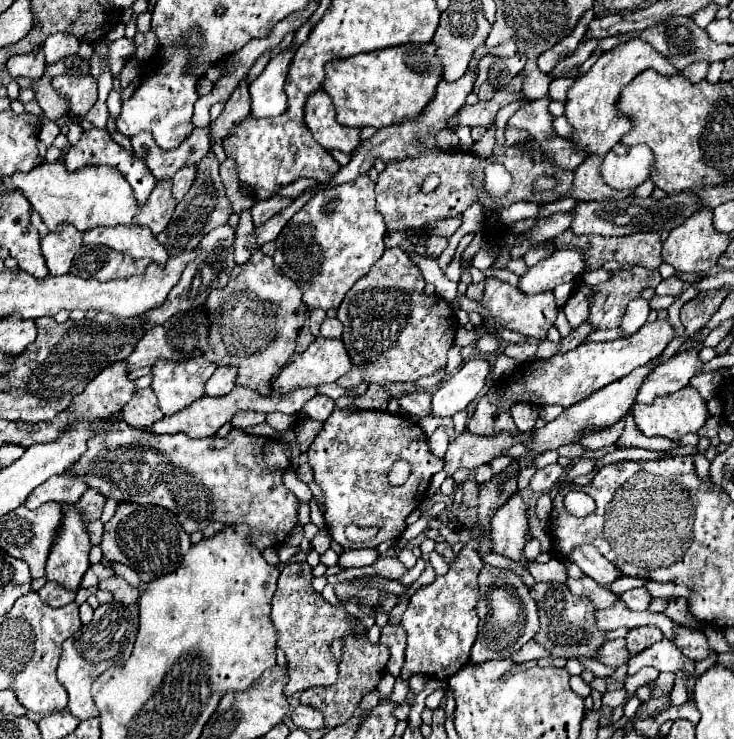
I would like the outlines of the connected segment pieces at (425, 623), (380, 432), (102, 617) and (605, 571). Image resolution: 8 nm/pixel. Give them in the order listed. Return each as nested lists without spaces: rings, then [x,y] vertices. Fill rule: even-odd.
[[[472,537],[444,577],[438,577],[432,585],[420,587],[410,597],[408,609],[402,615],[402,625],[408,633],[406,663],[400,673],[404,681],[408,681],[408,677],[414,673],[422,673],[428,677],[434,675],[434,679],[446,679],[470,661],[470,649],[478,635],[476,605],[480,599],[478,573],[482,569],[482,561],[476,551],[478,545],[480,539]]]
[[[356,407],[336,409],[326,421],[324,429],[308,449],[308,463],[314,471],[314,481],[322,489],[322,503],[326,507],[324,519],[332,539],[342,549],[374,549],[384,541],[398,539],[406,529],[406,517],[420,507],[428,495],[430,479],[442,471],[444,459],[430,451],[426,433],[410,419],[390,415],[388,411],[366,411]],[[320,435],[332,435],[328,443],[320,445]],[[396,459],[406,459],[412,467],[404,485],[392,487],[388,473]],[[356,523],[360,527],[378,527],[378,535],[368,543],[350,543],[344,537],[344,527]]]
[[[108,603],[108,605],[100,605],[94,611],[92,621],[88,625],[82,625],[80,631],[76,631],[72,637],[64,641],[56,677],[70,695],[68,711],[74,717],[78,717],[80,721],[98,717],[98,709],[92,701],[90,687],[106,669],[114,665],[124,665],[128,661],[136,633],[138,633],[138,605],[136,603],[134,605]]]
[[[592,545],[578,547],[570,557],[588,577],[592,577],[602,587],[608,587],[620,577],[620,571],[612,563],[608,563]]]

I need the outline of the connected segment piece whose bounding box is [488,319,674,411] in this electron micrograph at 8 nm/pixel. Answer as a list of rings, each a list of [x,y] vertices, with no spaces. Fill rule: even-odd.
[[[668,319],[654,323],[646,323],[642,329],[638,329],[636,335],[606,341],[606,343],[584,343],[568,353],[558,353],[550,359],[534,359],[528,363],[522,363],[502,385],[502,393],[488,391],[488,397],[494,401],[494,405],[500,405],[500,409],[510,411],[512,405],[518,403],[532,403],[532,405],[562,405],[564,409],[568,405],[580,403],[594,391],[602,389],[604,385],[618,381],[620,377],[628,375],[632,369],[646,365],[654,357],[658,357],[666,345],[672,341],[674,329],[668,323]]]

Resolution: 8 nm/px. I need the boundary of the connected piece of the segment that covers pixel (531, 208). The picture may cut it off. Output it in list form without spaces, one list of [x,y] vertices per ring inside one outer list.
[[[526,201],[514,203],[514,205],[510,205],[508,209],[504,209],[504,213],[502,213],[502,223],[506,223],[506,227],[510,227],[510,225],[516,223],[518,219],[536,217],[536,215],[538,215],[538,209],[540,209],[538,203],[526,203]]]

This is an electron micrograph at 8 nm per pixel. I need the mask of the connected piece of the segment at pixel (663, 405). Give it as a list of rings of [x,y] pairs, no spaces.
[[[684,387],[684,389],[676,391],[676,393],[656,397],[656,401],[652,401],[652,405],[636,403],[632,407],[632,417],[634,417],[636,425],[638,425],[638,429],[642,433],[646,433],[648,437],[660,435],[660,437],[668,437],[672,441],[678,441],[686,433],[696,433],[706,423],[708,411],[706,411],[706,403],[700,397],[700,393],[694,387]]]

